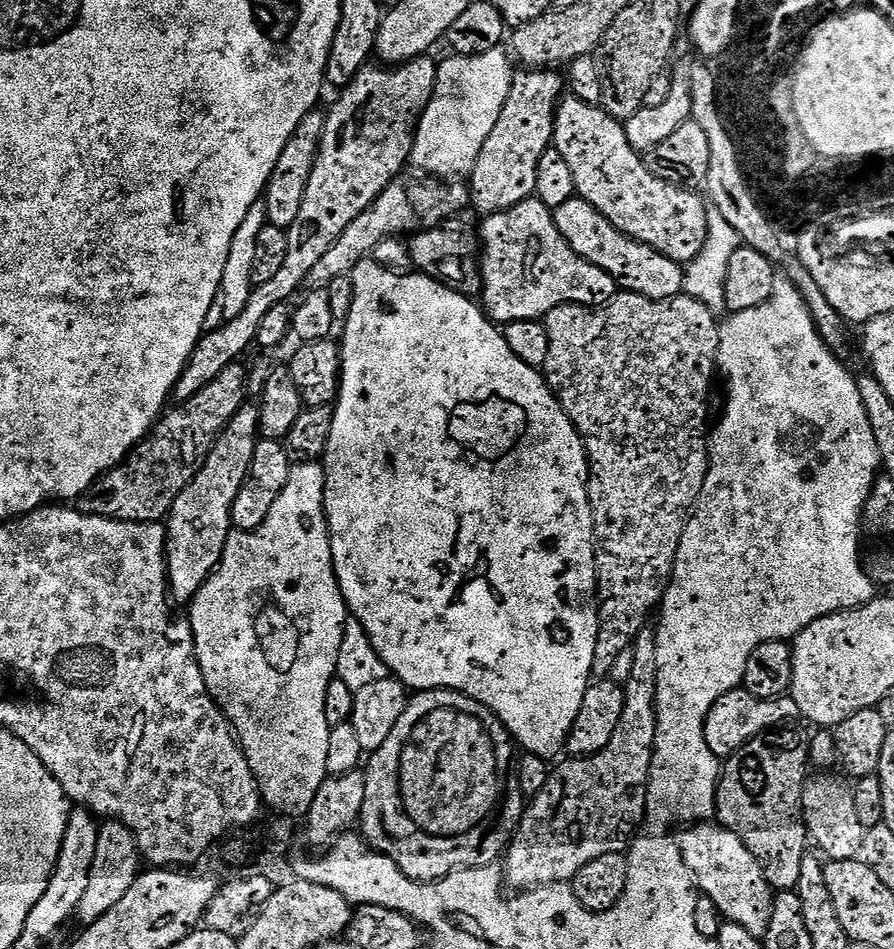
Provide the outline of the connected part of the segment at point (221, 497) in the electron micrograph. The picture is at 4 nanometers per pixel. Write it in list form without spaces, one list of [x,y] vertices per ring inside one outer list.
[[[252,402],[245,403],[244,407],[234,414],[234,418],[220,431],[220,436],[214,442],[206,462],[194,474],[194,478],[174,498],[174,506],[166,517],[166,531],[164,533],[164,561],[168,567],[168,590],[173,601],[187,605],[198,594],[198,590],[208,581],[208,575],[218,567],[222,554],[226,550],[228,537],[232,535],[232,507],[234,498],[238,496],[238,490],[248,477],[250,462],[254,456],[259,430],[259,410]]]

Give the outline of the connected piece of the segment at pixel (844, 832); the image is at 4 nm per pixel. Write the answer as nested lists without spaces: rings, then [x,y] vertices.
[[[813,775],[804,784],[802,794],[804,825],[808,827],[811,843],[817,844],[821,848],[819,851],[828,860],[855,860],[860,855],[866,829],[862,826],[862,822],[858,822],[852,793],[853,785],[843,775],[840,776]]]

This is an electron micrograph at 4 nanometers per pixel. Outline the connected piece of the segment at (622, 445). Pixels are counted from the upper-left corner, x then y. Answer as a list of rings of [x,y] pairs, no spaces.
[[[617,291],[611,300],[598,308],[588,308],[584,304],[563,304],[550,310],[543,317],[543,324],[550,334],[550,354],[546,354],[546,362],[542,375],[548,381],[556,400],[562,410],[572,419],[584,442],[584,450],[588,454],[588,501],[592,507],[592,521],[596,531],[596,574],[598,577],[598,607],[600,609],[600,629],[598,642],[594,646],[594,662],[592,675],[596,678],[608,678],[613,675],[612,667],[620,660],[620,655],[627,653],[632,647],[633,639],[649,623],[648,615],[663,601],[664,591],[672,581],[674,562],[678,554],[678,542],[688,525],[688,517],[692,515],[700,491],[706,482],[708,473],[708,446],[710,443],[710,423],[708,424],[708,399],[712,396],[712,379],[718,376],[720,359],[720,326],[721,321],[703,304],[687,294],[674,298],[655,300],[642,294]]]

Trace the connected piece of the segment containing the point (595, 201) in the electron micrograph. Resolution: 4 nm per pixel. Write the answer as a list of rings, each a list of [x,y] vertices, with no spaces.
[[[565,95],[556,110],[552,144],[574,174],[576,196],[590,202],[622,234],[687,265],[701,252],[707,236],[707,203],[693,189],[666,182],[648,169],[645,157],[630,146],[623,123],[603,108]]]

